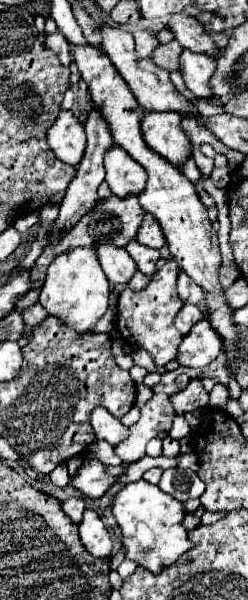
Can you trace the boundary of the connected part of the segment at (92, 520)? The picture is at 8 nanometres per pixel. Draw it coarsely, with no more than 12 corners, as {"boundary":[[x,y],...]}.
{"boundary":[[85,510],[79,536],[85,550],[109,558],[111,536],[93,510]]}

